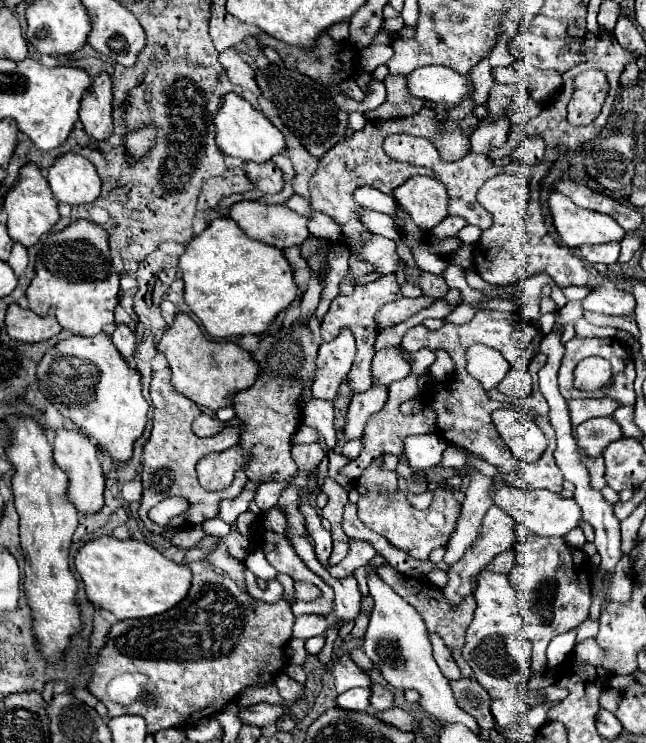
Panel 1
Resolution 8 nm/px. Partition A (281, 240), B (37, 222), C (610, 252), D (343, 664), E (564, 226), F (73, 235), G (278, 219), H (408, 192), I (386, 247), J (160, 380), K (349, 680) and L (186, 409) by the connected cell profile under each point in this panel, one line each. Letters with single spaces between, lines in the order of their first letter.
A G
B
C
D K
E
F
H
I
J L

